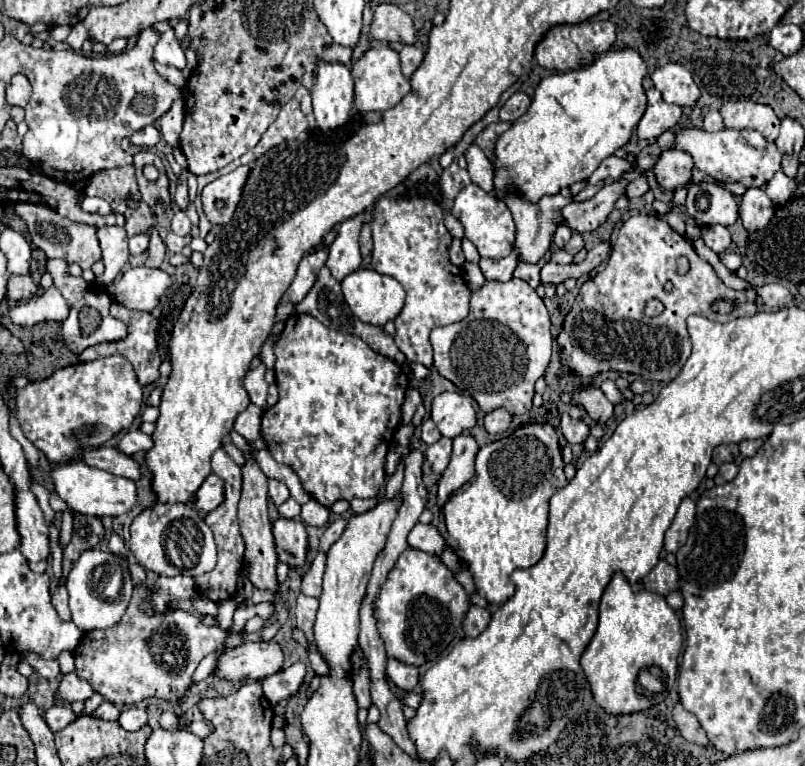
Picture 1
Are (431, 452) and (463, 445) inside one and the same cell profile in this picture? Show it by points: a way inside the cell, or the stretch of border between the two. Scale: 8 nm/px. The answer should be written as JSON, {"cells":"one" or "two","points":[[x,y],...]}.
{"cells":"two","points":[[441,476],[441,474],[446,470],[446,467],[448,467],[449,465],[453,449],[453,440]]}

